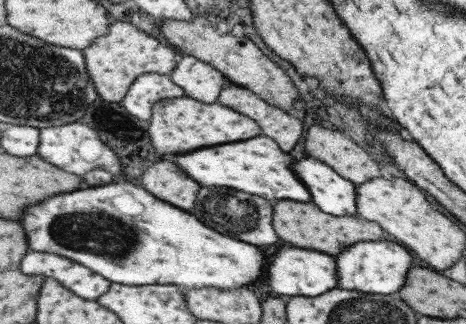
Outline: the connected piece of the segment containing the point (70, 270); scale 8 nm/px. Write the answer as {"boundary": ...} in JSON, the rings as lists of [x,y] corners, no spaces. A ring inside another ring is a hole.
{"boundary":[[[29,253],[23,259],[23,273],[55,277],[67,285],[67,289],[79,293],[79,297],[87,297],[87,301],[97,301],[110,288],[110,282],[105,277],[91,273],[85,265],[55,253]]]}

